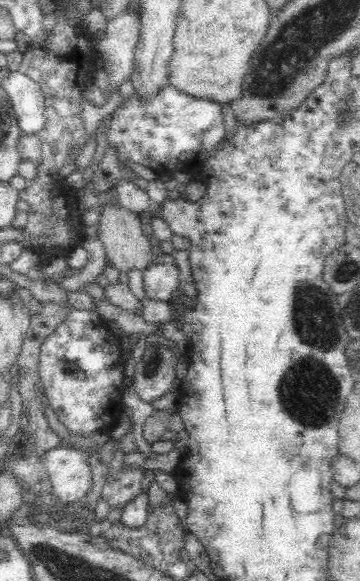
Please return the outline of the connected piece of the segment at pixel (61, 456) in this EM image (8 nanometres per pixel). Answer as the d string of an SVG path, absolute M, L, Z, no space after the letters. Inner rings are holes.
M54 447L44 453L44 475L51 481L52 491L60 503L74 503L82 501L91 489L93 475L89 467L89 459L81 450L77 448L69 449L67 447Z

